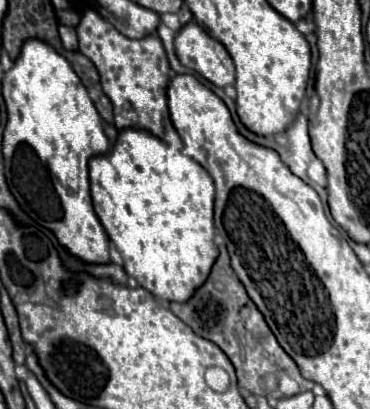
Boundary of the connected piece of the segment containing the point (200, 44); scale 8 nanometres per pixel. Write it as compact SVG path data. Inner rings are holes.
M197 22L185 24L175 38L175 52L183 66L215 86L235 84L235 66L225 46L211 38Z

